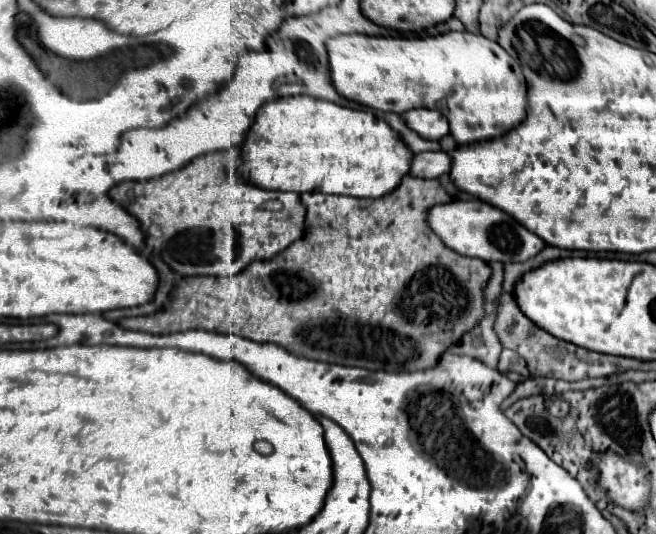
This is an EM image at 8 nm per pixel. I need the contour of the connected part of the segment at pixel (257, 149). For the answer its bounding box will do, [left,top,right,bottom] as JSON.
[238,95,414,199]

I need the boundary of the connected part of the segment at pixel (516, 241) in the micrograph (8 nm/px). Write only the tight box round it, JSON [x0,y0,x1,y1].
[428,201,546,263]

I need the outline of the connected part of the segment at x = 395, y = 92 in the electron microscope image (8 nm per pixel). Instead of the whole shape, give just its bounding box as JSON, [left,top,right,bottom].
[330,31,526,145]

